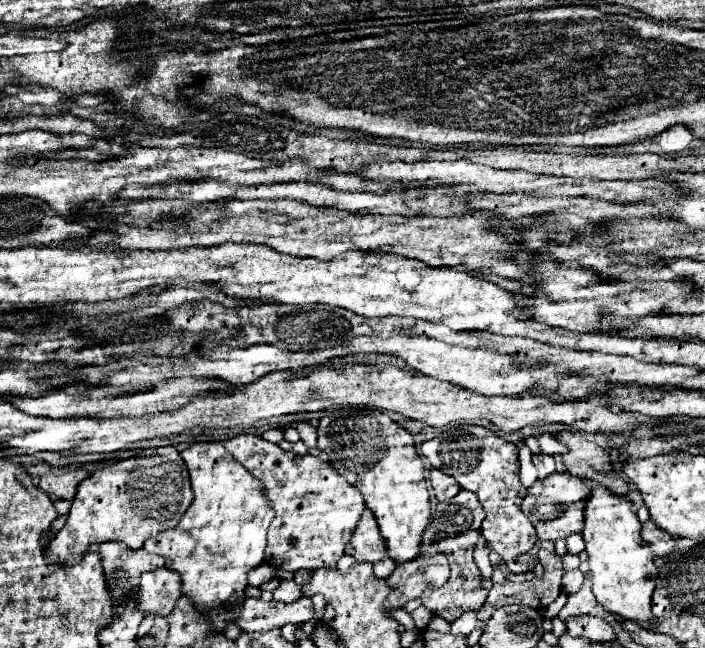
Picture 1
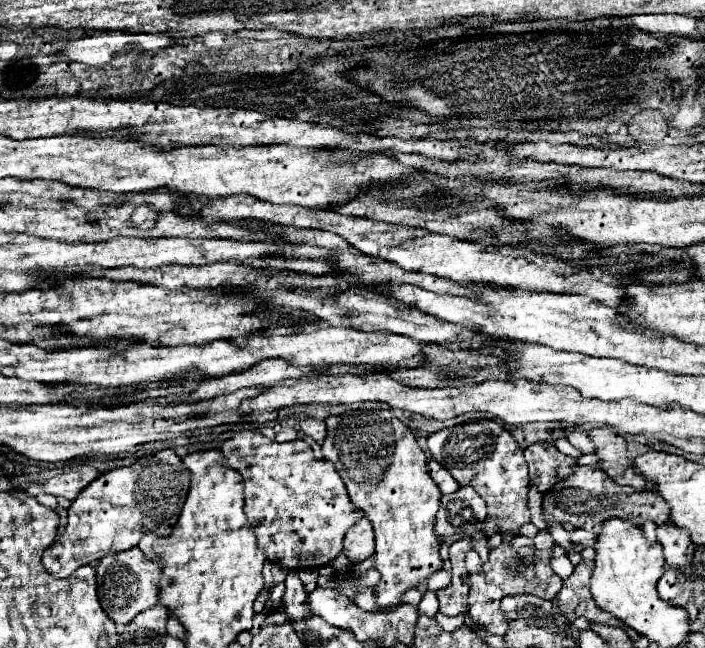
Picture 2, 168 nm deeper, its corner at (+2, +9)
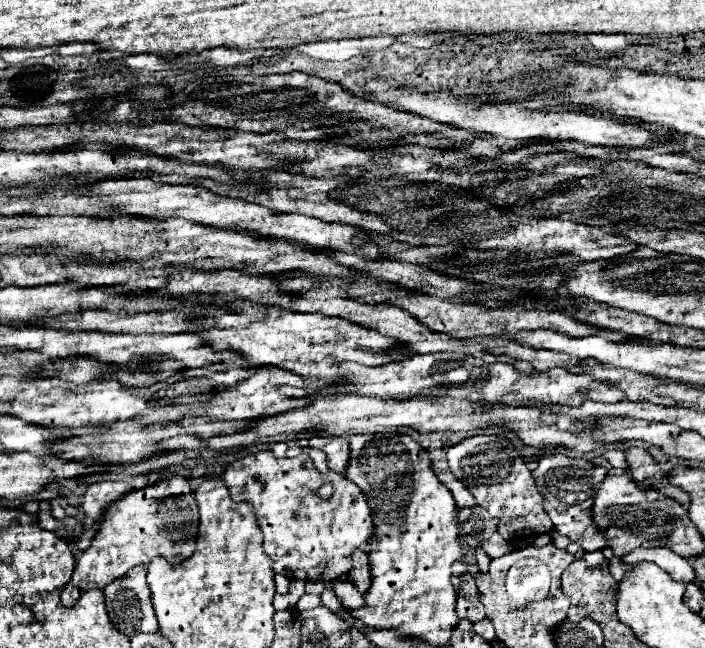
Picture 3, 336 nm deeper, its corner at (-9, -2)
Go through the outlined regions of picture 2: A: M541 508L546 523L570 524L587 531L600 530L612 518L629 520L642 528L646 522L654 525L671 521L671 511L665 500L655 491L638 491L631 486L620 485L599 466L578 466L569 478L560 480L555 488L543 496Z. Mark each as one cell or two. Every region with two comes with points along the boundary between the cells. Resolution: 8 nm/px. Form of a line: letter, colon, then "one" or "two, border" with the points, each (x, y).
A: one

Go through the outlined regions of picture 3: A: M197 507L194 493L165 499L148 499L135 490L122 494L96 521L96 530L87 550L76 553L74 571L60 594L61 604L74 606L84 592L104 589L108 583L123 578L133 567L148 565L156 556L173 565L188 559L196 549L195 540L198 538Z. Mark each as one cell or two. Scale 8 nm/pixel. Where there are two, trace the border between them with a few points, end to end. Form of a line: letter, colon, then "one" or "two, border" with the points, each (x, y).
A: one

